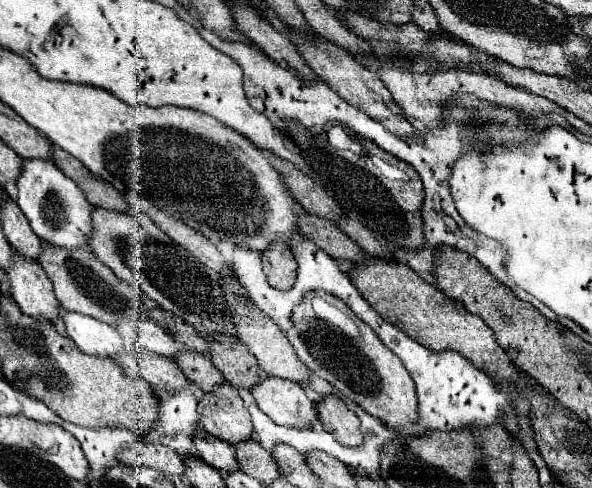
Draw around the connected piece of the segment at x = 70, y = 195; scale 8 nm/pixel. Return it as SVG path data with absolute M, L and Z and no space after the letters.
M24 159L22 171L16 179L18 187L18 207L28 217L32 231L54 245L74 249L86 247L86 237L92 231L90 225L90 211L92 205L86 201L84 193L68 179L52 161L48 159Z

